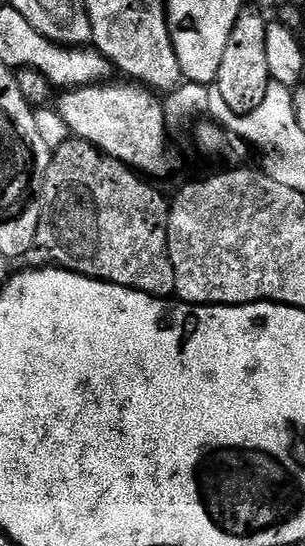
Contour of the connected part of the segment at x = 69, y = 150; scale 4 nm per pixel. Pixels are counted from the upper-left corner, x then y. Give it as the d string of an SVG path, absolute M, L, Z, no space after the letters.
M68 138L52 149L41 191L41 206L36 217L37 233L27 260L34 268L52 266L106 280L108 284L130 288L148 296L169 298L177 291L175 270L169 257L167 226L170 201L148 184L134 169L103 154L94 144Z

